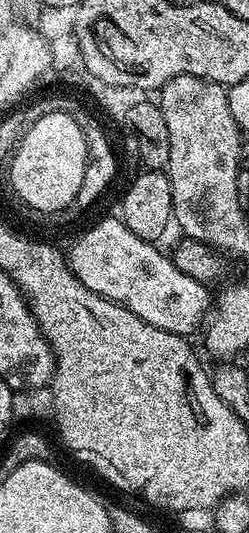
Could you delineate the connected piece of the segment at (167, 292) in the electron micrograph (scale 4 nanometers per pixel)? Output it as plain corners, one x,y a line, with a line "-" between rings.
101,218
93,230
76,240
72,255
70,251
70,266
91,291
129,307
142,321
158,325
158,329
185,337
191,336
191,331
201,330
210,311
209,288
194,281
194,277
186,277
167,254
159,251
156,243
147,243
130,233
119,218

